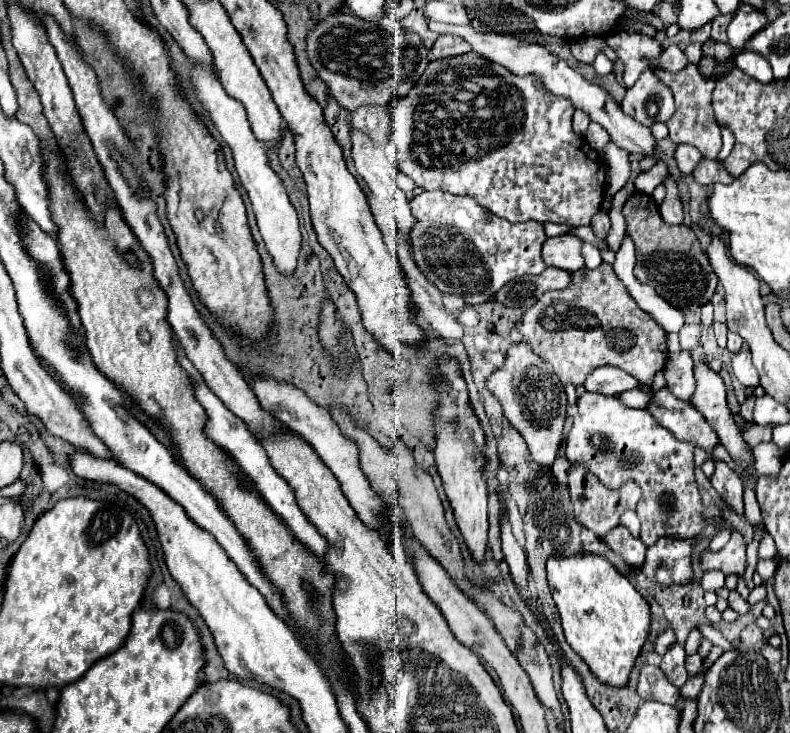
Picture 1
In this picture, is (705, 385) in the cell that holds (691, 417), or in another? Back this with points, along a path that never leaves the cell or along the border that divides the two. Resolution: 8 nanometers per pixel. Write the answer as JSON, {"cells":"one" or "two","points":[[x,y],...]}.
{"cells":"two","points":[[691,402],[704,415],[708,423],[711,423],[711,426],[720,438],[721,445]]}

